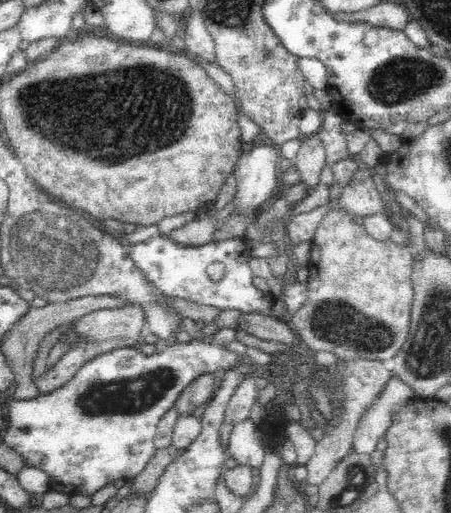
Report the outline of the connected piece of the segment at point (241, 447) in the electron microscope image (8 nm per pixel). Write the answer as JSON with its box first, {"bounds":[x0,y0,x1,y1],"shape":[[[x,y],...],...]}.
{"bounds":[227,418,266,471],"shape":[[[249,418],[235,422],[227,452],[239,465],[248,465],[257,471],[266,457],[261,440],[257,437],[257,424]]]}

